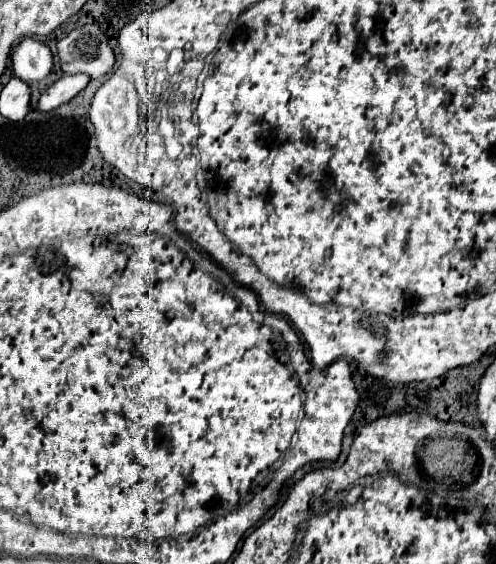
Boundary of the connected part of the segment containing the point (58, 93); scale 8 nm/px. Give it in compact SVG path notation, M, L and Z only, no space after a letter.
M79 73L79 75L71 75L71 77L61 77L57 83L53 83L39 99L37 109L47 113L53 111L65 103L69 103L79 91L83 91L89 83L89 77Z

